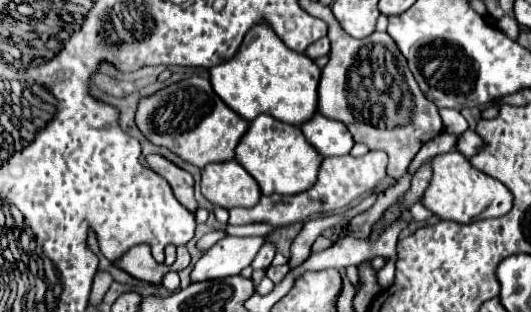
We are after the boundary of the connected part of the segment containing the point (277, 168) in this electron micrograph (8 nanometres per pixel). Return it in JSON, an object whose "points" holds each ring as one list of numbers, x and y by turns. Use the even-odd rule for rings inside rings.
{"points":[[259,115,251,121,247,133,235,149,235,159,259,183,263,195,295,195,313,187,323,163,323,157,315,151,313,145,307,143,299,127,277,121,271,115]]}

